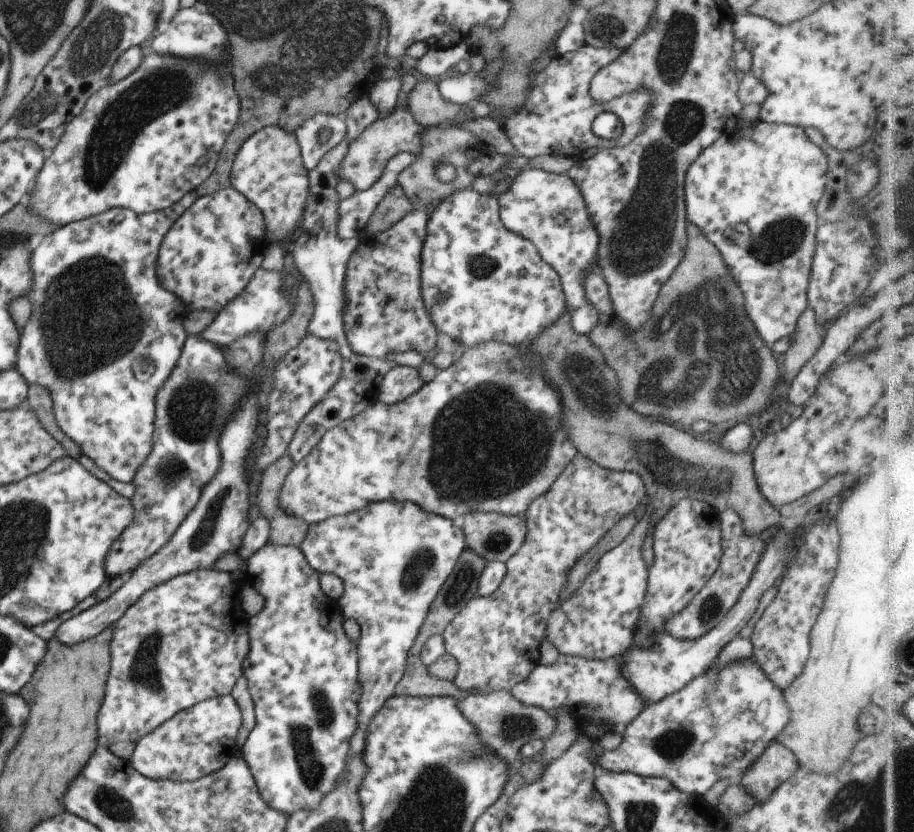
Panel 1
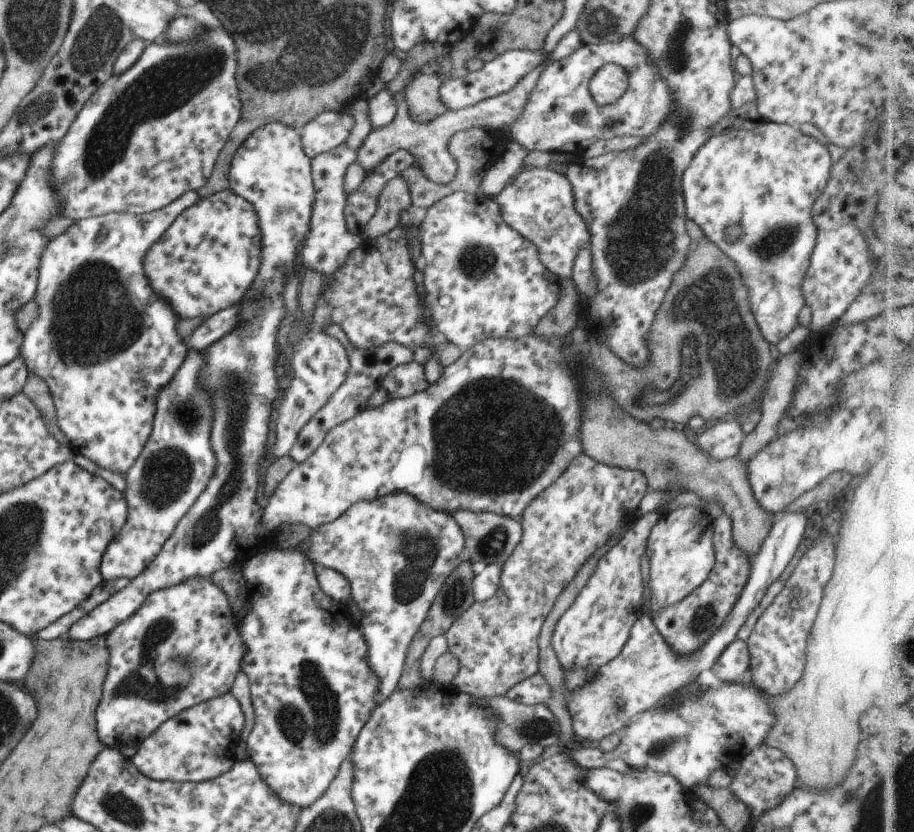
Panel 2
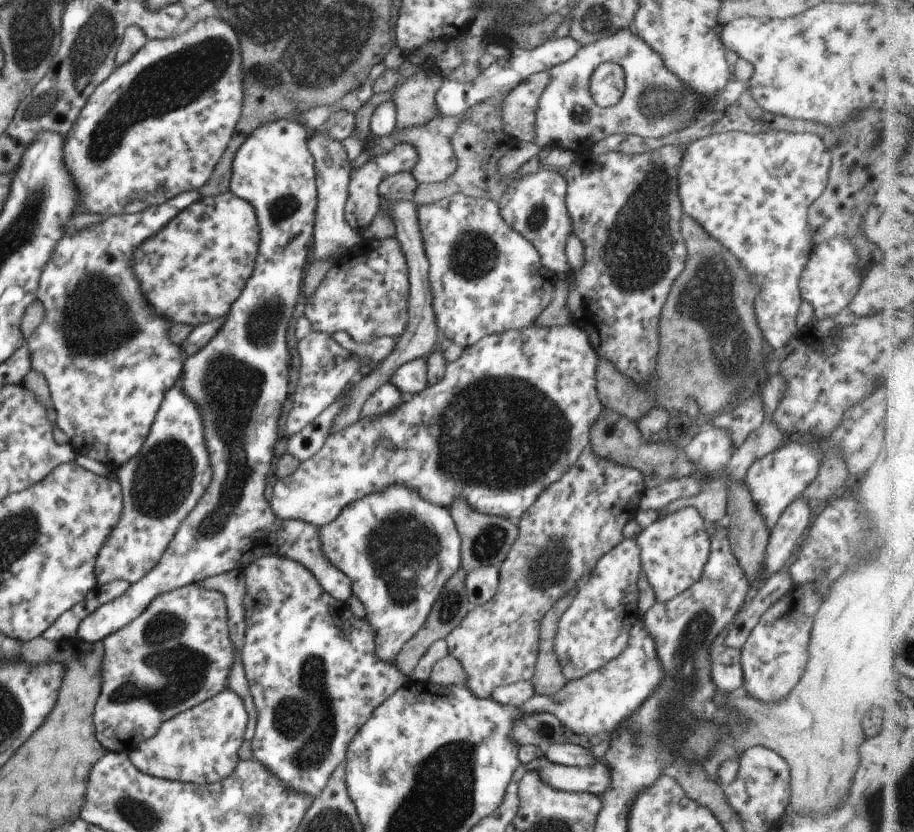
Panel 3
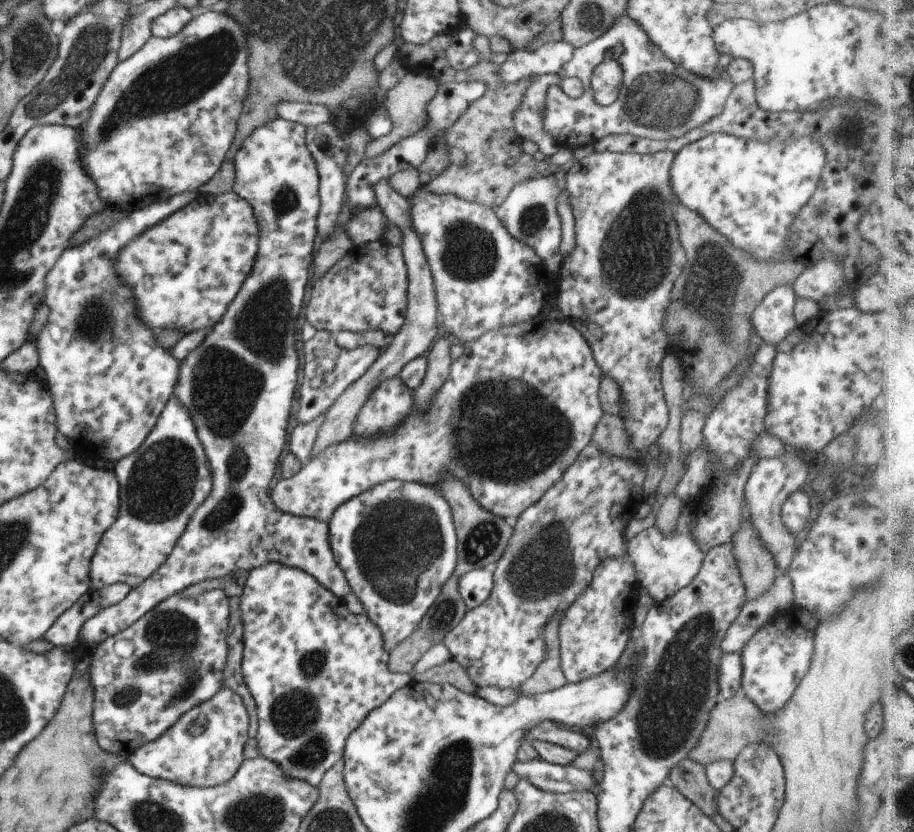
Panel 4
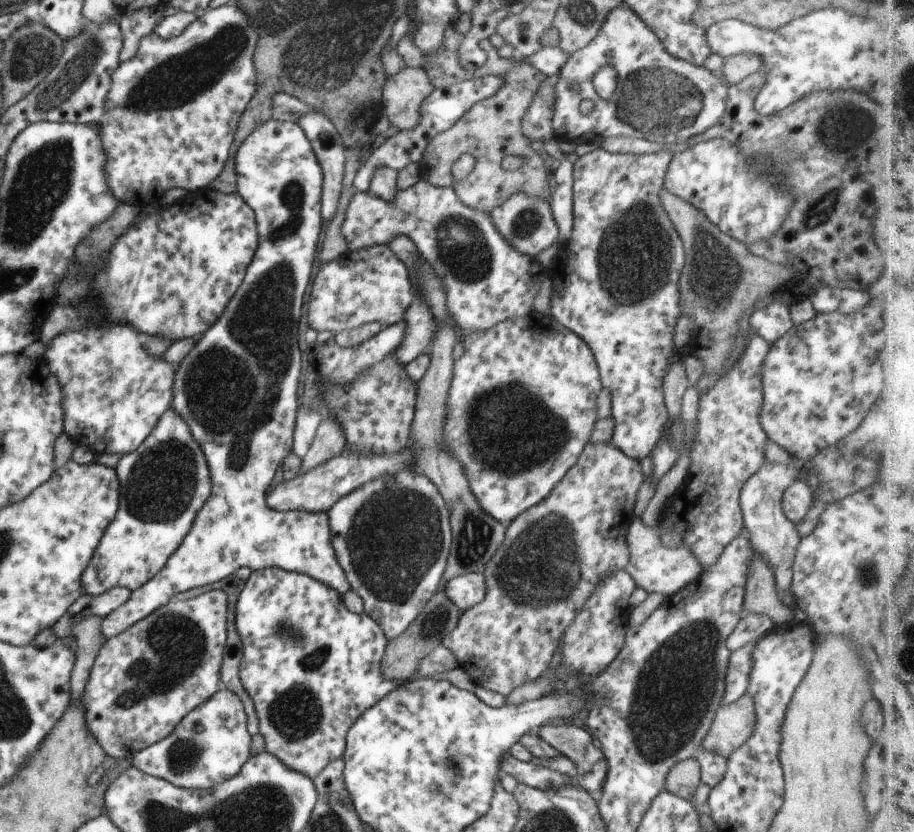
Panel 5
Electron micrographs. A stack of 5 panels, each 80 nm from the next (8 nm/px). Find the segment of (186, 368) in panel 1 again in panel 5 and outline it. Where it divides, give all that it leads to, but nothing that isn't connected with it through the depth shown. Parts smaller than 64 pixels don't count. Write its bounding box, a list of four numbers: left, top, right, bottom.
[79,406,210,597]

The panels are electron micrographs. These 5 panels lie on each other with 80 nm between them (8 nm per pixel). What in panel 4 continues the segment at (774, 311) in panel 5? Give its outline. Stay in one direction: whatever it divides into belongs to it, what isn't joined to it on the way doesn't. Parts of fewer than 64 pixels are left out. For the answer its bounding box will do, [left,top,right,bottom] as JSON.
[749,285,796,347]

